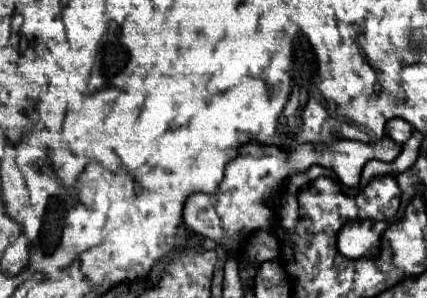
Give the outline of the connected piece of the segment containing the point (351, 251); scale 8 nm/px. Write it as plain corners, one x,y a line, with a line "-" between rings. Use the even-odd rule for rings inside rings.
352,220
338,232
338,252
346,258
372,258
380,254
380,236
390,222
384,220

